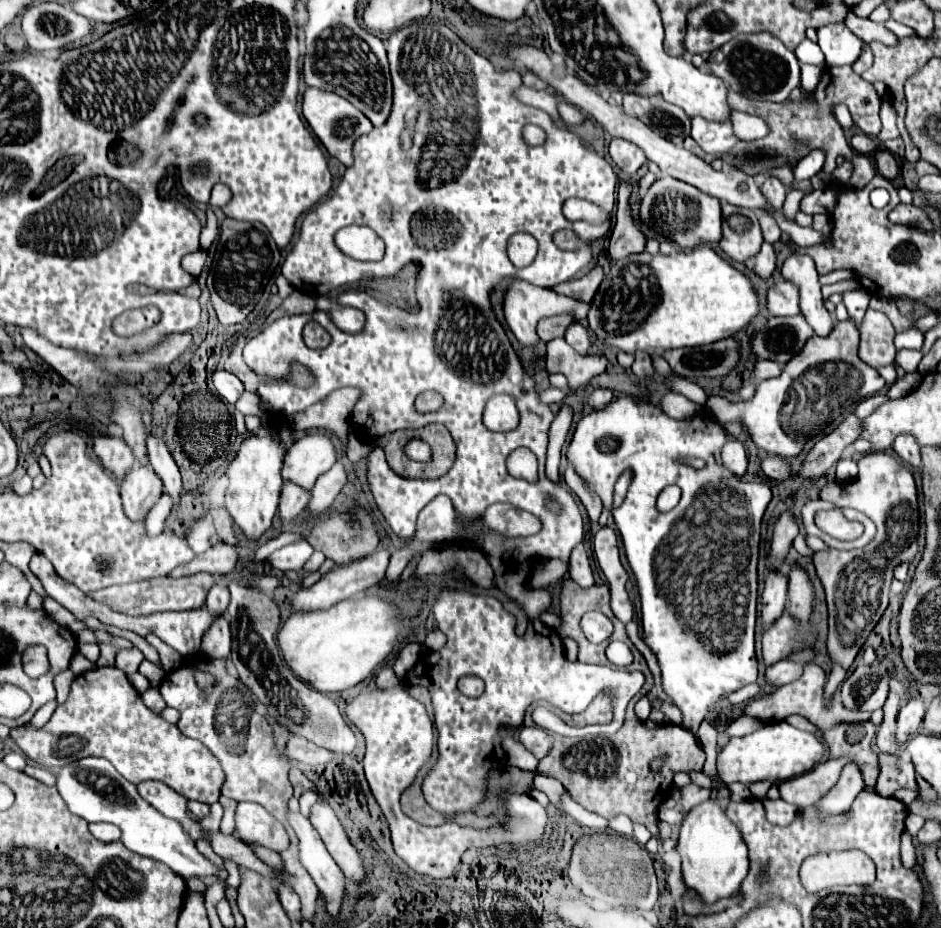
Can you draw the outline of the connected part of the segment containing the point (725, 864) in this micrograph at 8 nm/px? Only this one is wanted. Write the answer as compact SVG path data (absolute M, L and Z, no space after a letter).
M705 800L703 804L691 808L685 814L679 828L677 852L683 860L685 884L697 890L705 902L715 902L717 898L729 898L747 876L749 858L745 840L737 824L731 822L725 810L713 800Z

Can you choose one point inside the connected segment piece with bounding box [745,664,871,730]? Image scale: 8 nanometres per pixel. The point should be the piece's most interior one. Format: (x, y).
(805, 696)

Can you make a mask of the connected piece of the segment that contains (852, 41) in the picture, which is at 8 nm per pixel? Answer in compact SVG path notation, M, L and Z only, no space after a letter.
M831 22L821 26L817 30L817 36L817 44L825 54L827 66L851 66L863 50L863 40L859 40L843 22Z

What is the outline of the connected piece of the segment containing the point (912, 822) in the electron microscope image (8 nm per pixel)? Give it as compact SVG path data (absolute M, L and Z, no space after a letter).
M909 813L905 819L905 830L911 834L912 837L916 836L916 830L920 830L925 824L925 818L917 816L917 814Z

